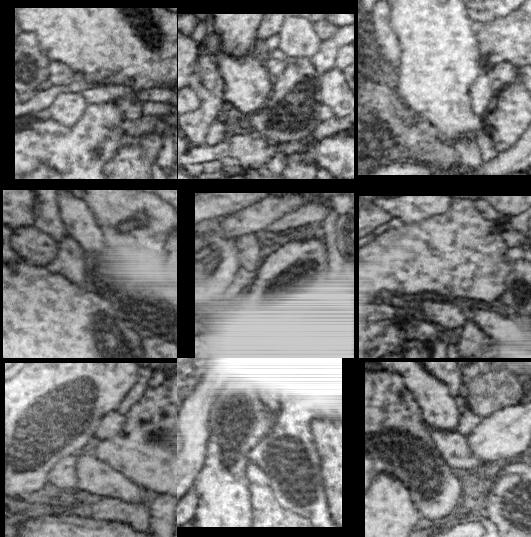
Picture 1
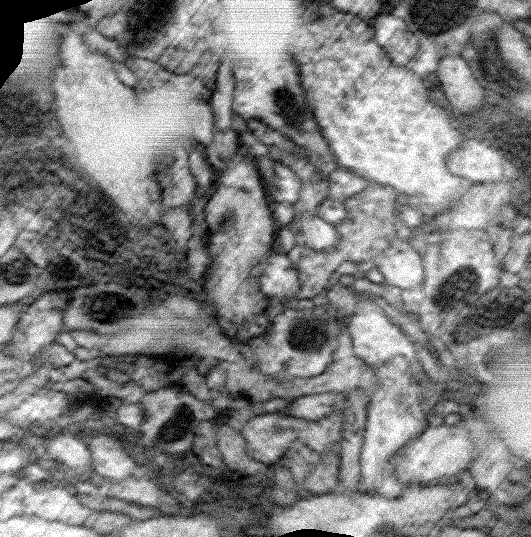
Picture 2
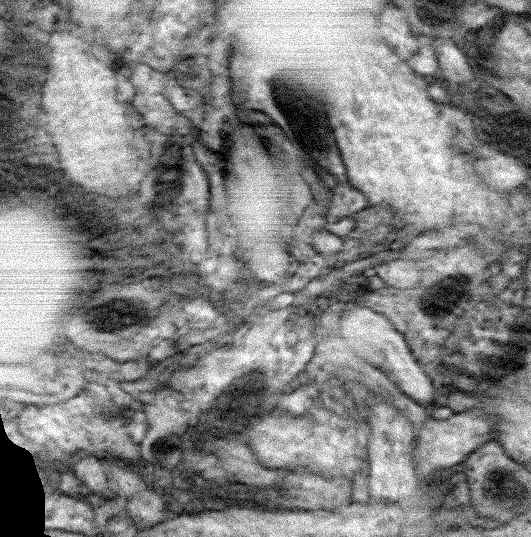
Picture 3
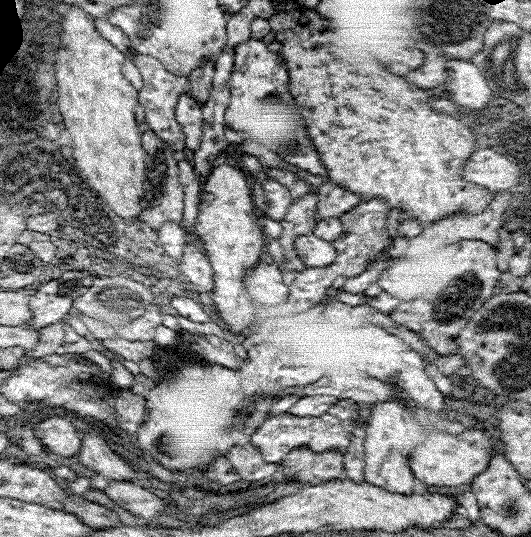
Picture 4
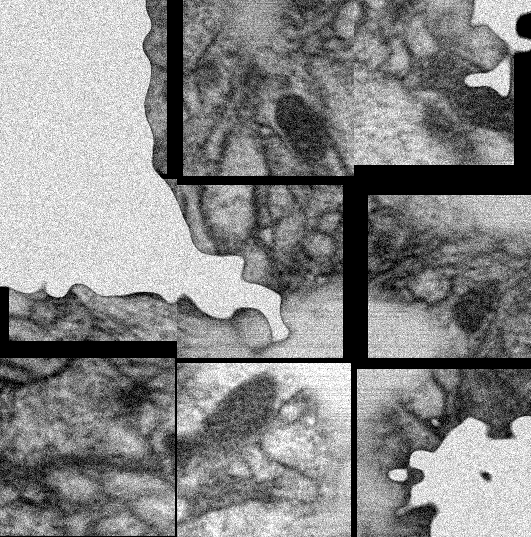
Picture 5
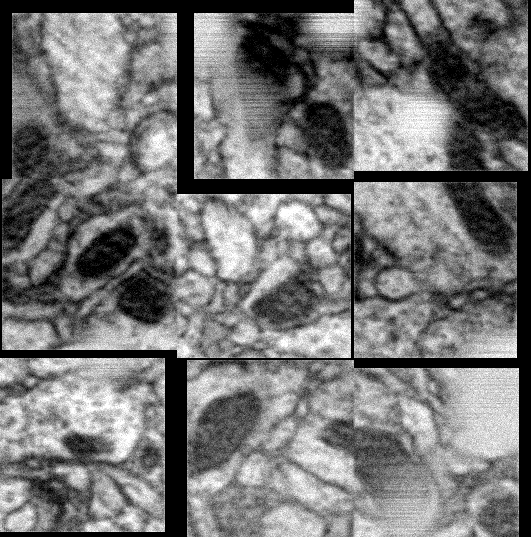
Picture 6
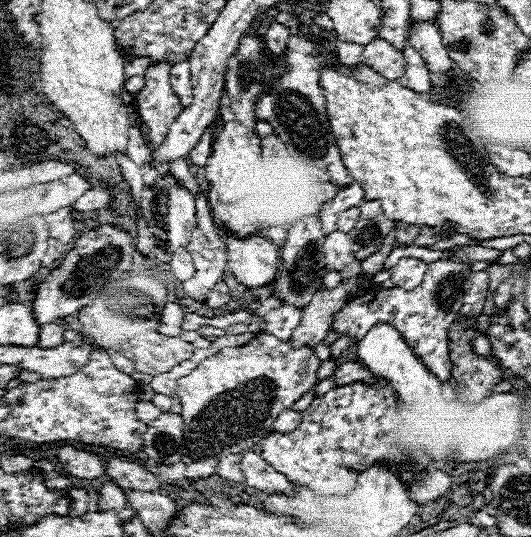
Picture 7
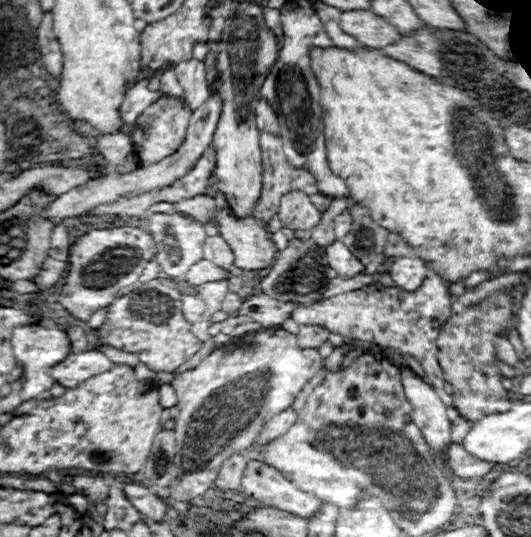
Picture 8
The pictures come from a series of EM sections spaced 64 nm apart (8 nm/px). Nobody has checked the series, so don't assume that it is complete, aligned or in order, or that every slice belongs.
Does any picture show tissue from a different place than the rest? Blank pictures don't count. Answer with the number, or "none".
none

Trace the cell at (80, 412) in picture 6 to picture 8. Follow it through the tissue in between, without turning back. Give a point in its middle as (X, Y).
(105, 423)

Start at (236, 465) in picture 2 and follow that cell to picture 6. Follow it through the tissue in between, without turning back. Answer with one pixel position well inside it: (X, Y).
(287, 480)

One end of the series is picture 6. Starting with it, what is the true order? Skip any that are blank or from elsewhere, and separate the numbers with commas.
6, 8, 1, 7, 5, 3, 4, 2

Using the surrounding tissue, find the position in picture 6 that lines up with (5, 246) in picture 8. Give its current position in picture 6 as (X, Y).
(6, 236)

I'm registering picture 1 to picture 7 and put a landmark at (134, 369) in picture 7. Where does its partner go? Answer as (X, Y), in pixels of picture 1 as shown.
(492, 210)

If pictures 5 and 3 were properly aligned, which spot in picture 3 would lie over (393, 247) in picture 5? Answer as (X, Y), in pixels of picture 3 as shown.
(372, 242)

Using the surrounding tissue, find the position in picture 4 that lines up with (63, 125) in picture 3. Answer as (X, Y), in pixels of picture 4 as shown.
(74, 103)

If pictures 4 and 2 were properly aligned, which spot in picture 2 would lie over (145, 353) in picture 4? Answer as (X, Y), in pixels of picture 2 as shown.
(140, 362)

